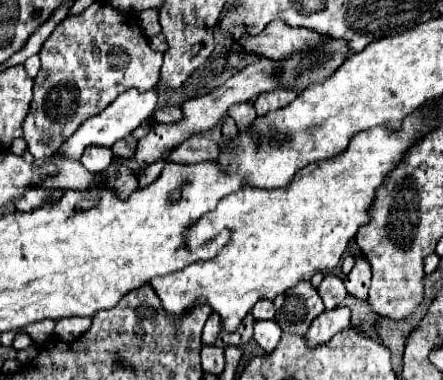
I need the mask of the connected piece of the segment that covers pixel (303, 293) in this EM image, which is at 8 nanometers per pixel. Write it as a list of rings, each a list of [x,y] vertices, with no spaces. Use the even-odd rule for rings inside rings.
[[[301,282],[289,288],[287,292],[283,292],[283,296],[277,296],[273,304],[277,310],[275,322],[281,326],[281,330],[299,336],[303,336],[311,322],[325,310],[311,282]]]

